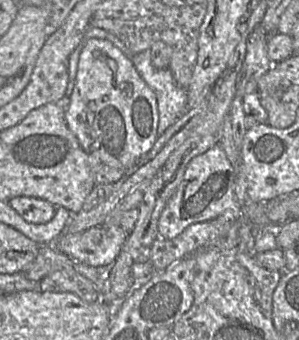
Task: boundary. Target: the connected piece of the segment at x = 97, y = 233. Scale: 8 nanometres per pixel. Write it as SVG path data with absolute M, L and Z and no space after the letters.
M95 226L80 233L63 233L53 246L69 258L101 267L114 263L127 238L121 226Z

